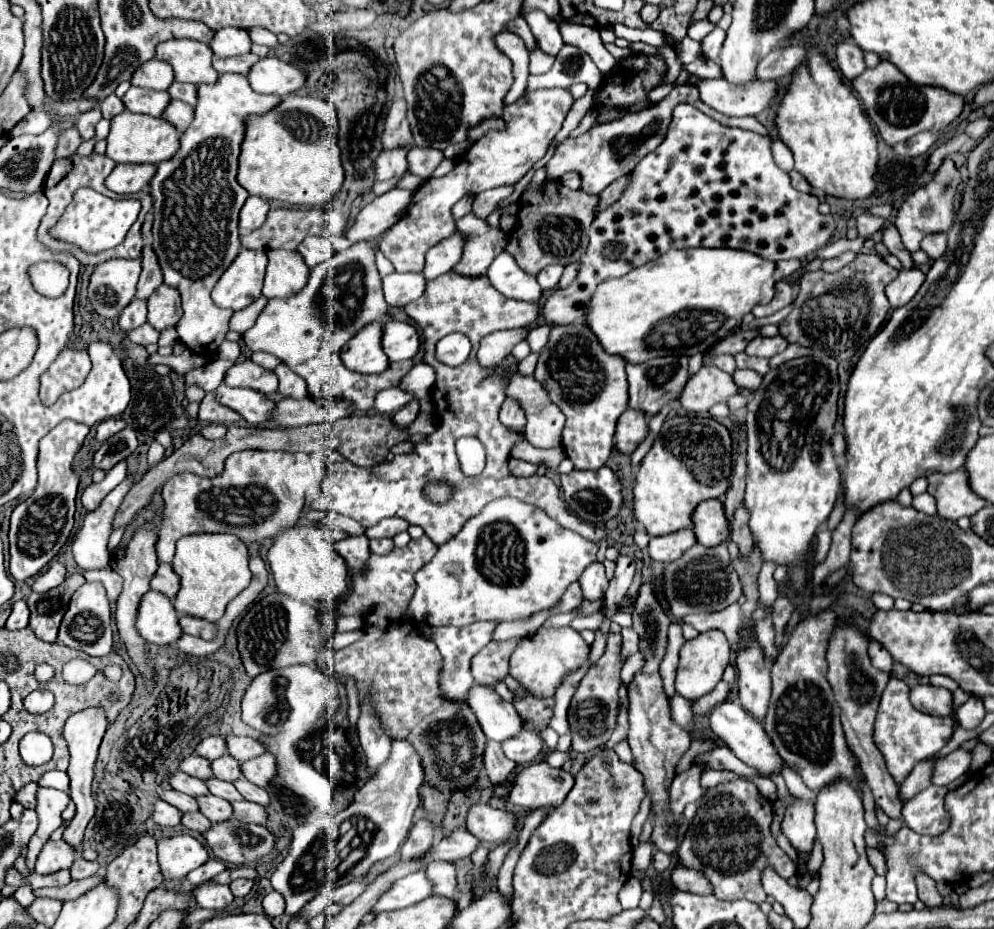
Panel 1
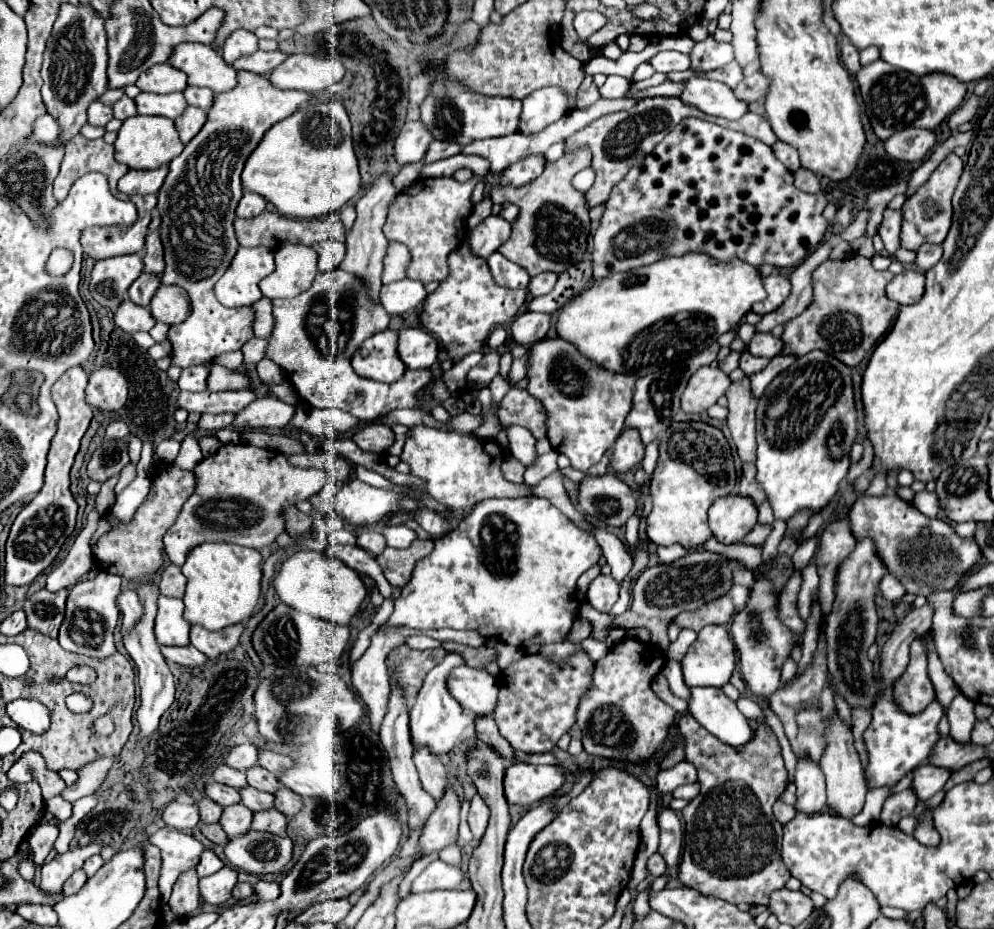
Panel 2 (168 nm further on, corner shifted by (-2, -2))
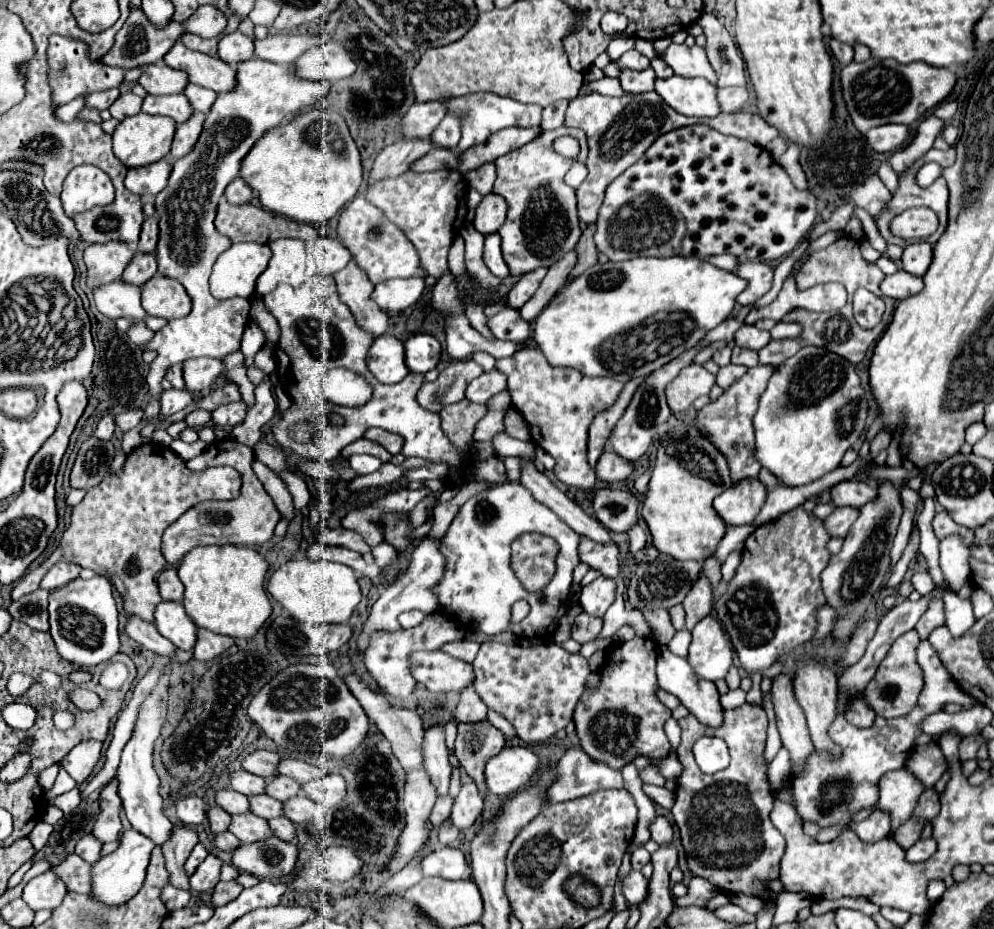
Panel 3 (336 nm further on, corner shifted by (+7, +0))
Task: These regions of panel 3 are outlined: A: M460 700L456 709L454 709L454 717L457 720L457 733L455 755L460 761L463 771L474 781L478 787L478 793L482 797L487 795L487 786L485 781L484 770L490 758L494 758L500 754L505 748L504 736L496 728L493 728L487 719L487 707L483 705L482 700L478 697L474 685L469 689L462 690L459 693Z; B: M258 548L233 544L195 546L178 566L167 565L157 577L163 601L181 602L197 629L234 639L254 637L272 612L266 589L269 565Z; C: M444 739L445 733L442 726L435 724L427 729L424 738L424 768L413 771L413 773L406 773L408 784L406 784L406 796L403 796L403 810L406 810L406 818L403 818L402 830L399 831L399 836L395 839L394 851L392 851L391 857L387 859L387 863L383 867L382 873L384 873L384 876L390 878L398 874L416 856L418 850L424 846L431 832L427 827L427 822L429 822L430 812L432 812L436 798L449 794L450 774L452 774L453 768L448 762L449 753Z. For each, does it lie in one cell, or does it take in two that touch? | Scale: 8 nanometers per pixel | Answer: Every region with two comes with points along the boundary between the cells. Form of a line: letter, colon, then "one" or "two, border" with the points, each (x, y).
A: two, border (487, 719), (472, 722), (458, 723)
B: two, border (176, 566), (177, 577), (184, 588), (183, 600)
C: two, border (422, 769), (429, 778), (436, 796)

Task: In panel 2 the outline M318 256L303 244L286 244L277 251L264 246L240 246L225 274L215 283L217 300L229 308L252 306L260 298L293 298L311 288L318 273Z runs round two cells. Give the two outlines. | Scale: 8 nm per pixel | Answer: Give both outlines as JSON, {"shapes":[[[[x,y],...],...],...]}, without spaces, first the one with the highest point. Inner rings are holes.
{"shapes":[[[[286,244],[274,251],[275,270],[260,282],[263,297],[293,298],[311,288],[318,273],[318,256],[303,244]]],[[[240,246],[225,274],[215,283],[217,300],[229,308],[252,306],[263,297],[260,282],[275,270],[274,251]]]]}

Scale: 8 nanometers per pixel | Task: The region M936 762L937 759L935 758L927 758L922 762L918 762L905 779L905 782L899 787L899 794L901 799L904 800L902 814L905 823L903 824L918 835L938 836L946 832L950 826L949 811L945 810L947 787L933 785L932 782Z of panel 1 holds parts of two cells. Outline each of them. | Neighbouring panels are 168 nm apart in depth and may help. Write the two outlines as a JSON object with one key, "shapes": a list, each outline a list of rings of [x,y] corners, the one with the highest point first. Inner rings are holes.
{"shapes":[[[[927,758],[913,767],[905,782],[899,787],[901,799],[908,801],[922,792],[922,790],[926,790],[926,788],[933,785],[932,777],[936,762],[937,759],[935,758]]],[[[932,785],[904,801],[903,824],[918,835],[938,836],[946,832],[950,826],[949,811],[945,810],[947,793],[947,787]]]]}

